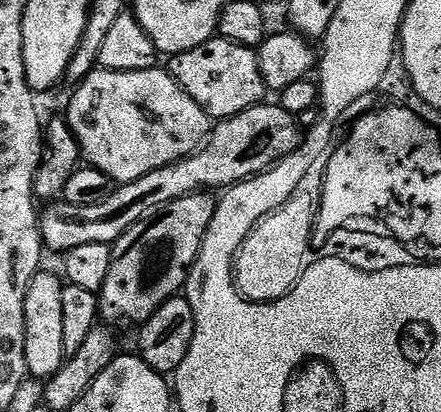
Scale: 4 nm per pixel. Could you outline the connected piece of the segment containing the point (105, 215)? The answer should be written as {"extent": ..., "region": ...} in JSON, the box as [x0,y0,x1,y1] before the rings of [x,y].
{"extent":[39,103,303,255],"region":[[[279,103],[253,105],[239,115],[218,120],[197,152],[167,167],[159,167],[159,171],[151,171],[143,175],[143,179],[117,185],[111,196],[103,199],[103,203],[95,203],[91,207],[50,204],[53,206],[46,213],[44,210],[39,217],[44,248],[64,255],[75,247],[84,247],[86,243],[112,245],[133,224],[160,205],[198,191],[224,191],[230,185],[238,185],[240,181],[265,173],[299,148],[302,136],[303,129],[298,118]]]}

